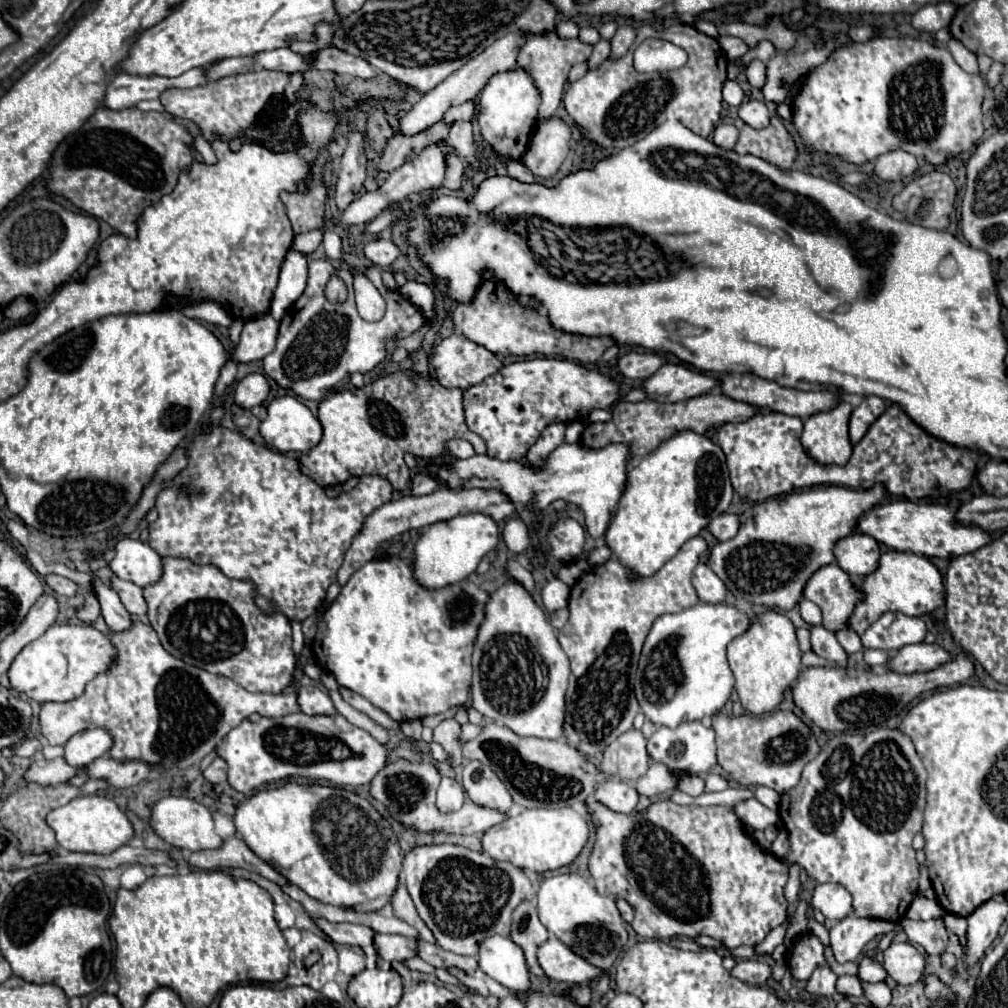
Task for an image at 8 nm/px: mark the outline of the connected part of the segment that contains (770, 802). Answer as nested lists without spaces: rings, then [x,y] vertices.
[[[756,787],[754,789],[754,797],[762,803],[762,805],[766,805],[768,809],[772,809],[772,811],[778,811],[778,801],[780,801],[780,795],[776,793],[776,791],[772,791],[772,789],[766,789],[766,787]]]

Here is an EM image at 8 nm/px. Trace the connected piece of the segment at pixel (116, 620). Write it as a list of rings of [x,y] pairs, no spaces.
[[[100,579],[94,581],[94,589],[96,589],[98,601],[102,605],[102,617],[108,625],[108,629],[112,633],[120,633],[120,631],[130,629],[130,625],[134,625],[134,621],[132,621],[132,615],[122,605],[118,593],[114,593],[114,589],[104,585]]]

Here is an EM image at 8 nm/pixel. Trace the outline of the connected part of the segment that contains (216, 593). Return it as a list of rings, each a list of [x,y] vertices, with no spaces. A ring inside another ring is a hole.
[[[164,559],[164,575],[158,583],[144,587],[144,597],[148,603],[148,619],[162,647],[180,661],[200,667],[204,671],[230,677],[240,683],[246,691],[260,693],[282,693],[292,681],[292,671],[296,655],[292,653],[292,629],[284,615],[264,615],[254,603],[254,585],[250,581],[236,583],[226,577],[214,565],[194,565],[188,559]]]

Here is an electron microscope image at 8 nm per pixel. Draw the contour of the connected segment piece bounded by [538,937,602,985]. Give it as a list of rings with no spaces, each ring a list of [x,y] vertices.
[[[554,937],[538,949],[538,963],[550,979],[570,985],[588,985],[602,975],[602,969],[590,965],[590,961],[578,957],[570,947]]]

